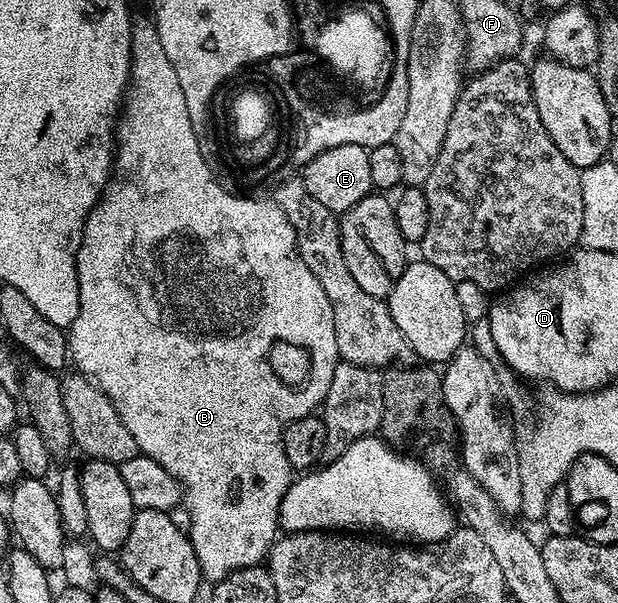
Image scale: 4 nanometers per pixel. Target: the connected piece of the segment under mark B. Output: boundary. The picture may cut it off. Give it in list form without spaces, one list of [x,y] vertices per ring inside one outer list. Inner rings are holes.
[[[137,18],[132,24],[132,77],[116,128],[114,170],[99,203],[84,222],[84,236],[76,254],[80,304],[78,317],[74,317],[72,326],[66,331],[68,354],[71,366],[76,366],[73,368],[79,374],[87,375],[104,390],[106,397],[110,397],[114,409],[118,409],[118,417],[122,417],[122,425],[126,425],[134,441],[138,441],[140,454],[158,461],[166,473],[180,482],[182,506],[189,511],[186,534],[192,542],[194,557],[198,557],[201,576],[205,580],[219,581],[232,571],[263,564],[276,542],[281,530],[282,497],[294,478],[282,445],[284,430],[290,421],[313,414],[323,404],[340,354],[334,341],[334,309],[330,309],[330,297],[326,297],[326,289],[322,289],[318,277],[306,269],[306,261],[302,261],[298,253],[296,234],[290,221],[286,221],[286,213],[282,213],[274,201],[243,199],[227,191],[216,180],[200,147],[203,147],[202,140],[194,133],[178,73],[174,73],[174,65],[170,65],[170,57],[166,57],[166,49],[162,49],[156,24],[151,18]]]

